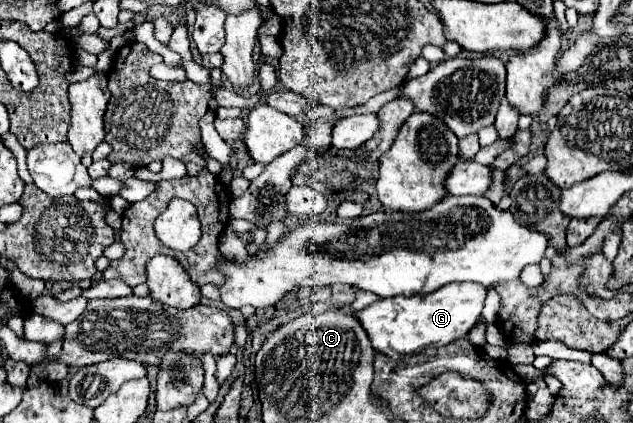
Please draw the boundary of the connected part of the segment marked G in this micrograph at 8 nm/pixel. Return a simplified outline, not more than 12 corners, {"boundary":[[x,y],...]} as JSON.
{"boundary":[[454,282],[358,311],[392,359],[462,339],[488,289]]}

